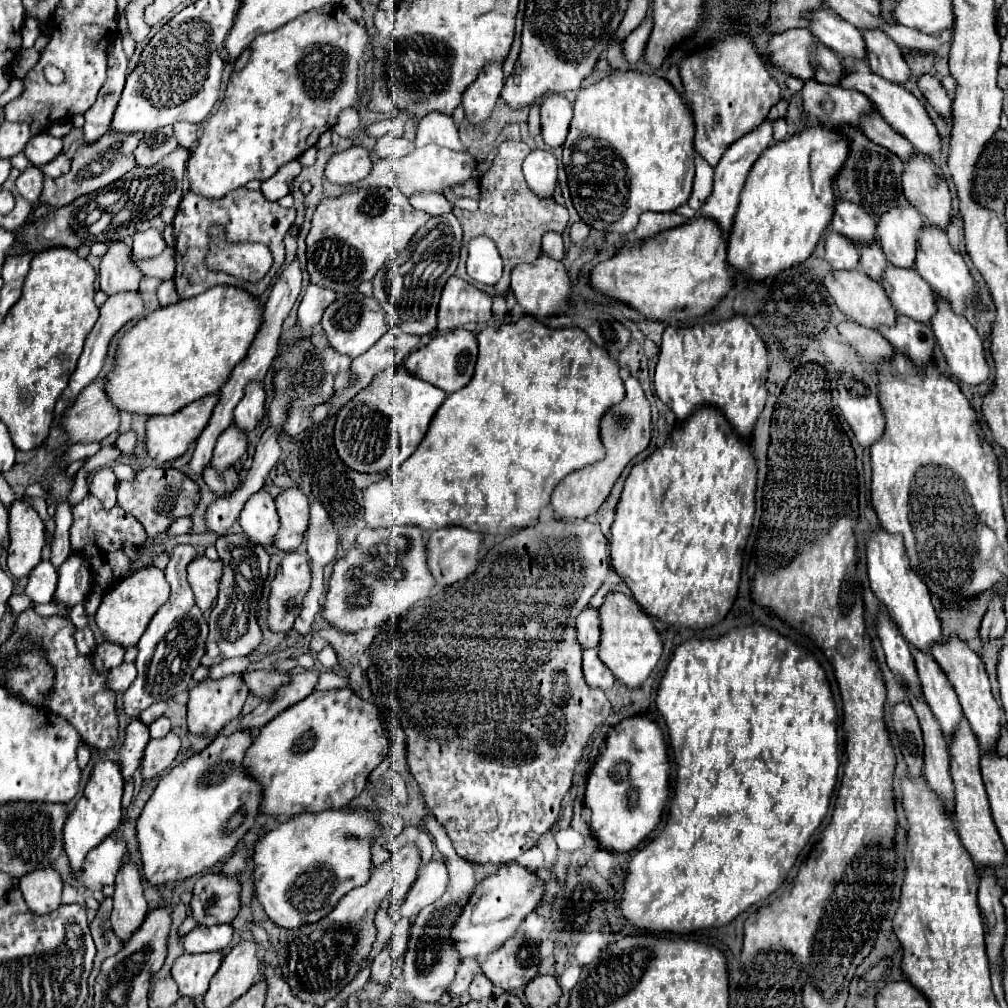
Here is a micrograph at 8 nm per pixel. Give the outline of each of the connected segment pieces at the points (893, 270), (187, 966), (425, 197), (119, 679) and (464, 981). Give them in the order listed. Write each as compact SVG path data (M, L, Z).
M888 266L882 278L882 286L898 314L914 318L922 324L932 322L938 310L938 300L930 284L924 282L916 270Z
M184 952L172 966L172 978L178 984L182 996L202 996L208 990L212 976L222 964L222 952L188 954Z
M414 194L410 196L410 204L416 210L424 210L432 216L452 212L452 200L448 200L444 194Z
M122 662L120 666L116 666L114 670L110 670L110 688L112 690L124 690L130 686L130 682L136 678L136 666L134 664L126 664Z
M468 958L466 962L460 964L460 968L458 968L458 972L456 972L456 978L454 978L454 982L450 984L448 992L450 992L452 996L462 996L462 994L470 988L474 976L480 974L480 972L482 972L482 970L480 970L480 960L478 960L478 958Z

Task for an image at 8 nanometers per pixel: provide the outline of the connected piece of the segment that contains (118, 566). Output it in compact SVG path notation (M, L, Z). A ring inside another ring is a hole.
M88 494L80 504L76 504L72 508L74 514L74 524L70 528L70 540L72 540L72 550L84 552L90 560L92 566L92 574L94 574L94 582L92 582L92 592L90 592L90 600L88 600L88 616L92 616L100 604L102 598L102 590L120 582L130 564L140 556L140 548L146 540L146 532L142 528L142 524L126 514L120 506L114 506L112 512L104 512L100 506L100 500L94 498L92 494Z

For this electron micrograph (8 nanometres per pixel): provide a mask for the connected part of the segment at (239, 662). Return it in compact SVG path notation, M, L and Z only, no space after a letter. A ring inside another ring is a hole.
M242 656L242 658L230 658L226 662L220 662L218 666L212 666L210 668L210 678L222 678L222 676L228 676L228 674L240 674L244 672L250 664L254 662L254 656Z

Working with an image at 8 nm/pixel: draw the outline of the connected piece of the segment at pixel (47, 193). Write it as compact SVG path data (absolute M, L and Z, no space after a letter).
M108 132L104 138L100 138L96 144L82 146L72 160L72 168L68 174L52 180L44 180L44 190L40 196L42 204L50 206L66 206L72 200L76 200L82 194L92 194L96 190L106 188L108 184L124 178L130 170L134 170L138 164L134 162L134 146L138 146L138 140L142 140L144 134L114 134Z

